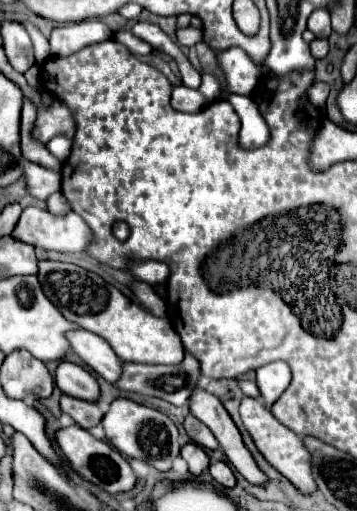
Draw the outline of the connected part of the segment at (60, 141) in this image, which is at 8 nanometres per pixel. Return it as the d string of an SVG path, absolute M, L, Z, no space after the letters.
M58 134L56 138L52 138L48 144L48 150L52 156L56 156L60 162L64 162L68 156L70 156L70 148L72 148L72 142L68 138L64 138L64 134Z

